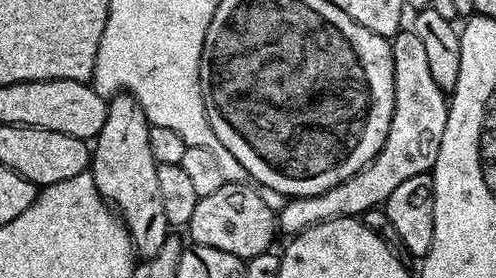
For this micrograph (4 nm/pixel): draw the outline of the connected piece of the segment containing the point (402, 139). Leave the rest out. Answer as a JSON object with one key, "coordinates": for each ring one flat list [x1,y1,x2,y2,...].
{"coordinates":[[401,30,396,33,391,41,392,57,394,58,394,114,390,122,390,130,386,134,384,149,370,161,361,172,355,172,350,179,326,190,317,196,297,196,289,199,284,209,278,212,278,228,285,237,297,236,299,232,305,232,310,226,321,224,334,218,343,216,359,217,360,212,368,212,371,208,378,209,384,206,393,194,394,190,406,179,415,175,431,173,432,167,436,165,438,150,442,146,442,134,446,130,446,118,448,117,449,97,434,82,430,75,430,66,426,62,426,50,422,46,422,38,411,30]]}

